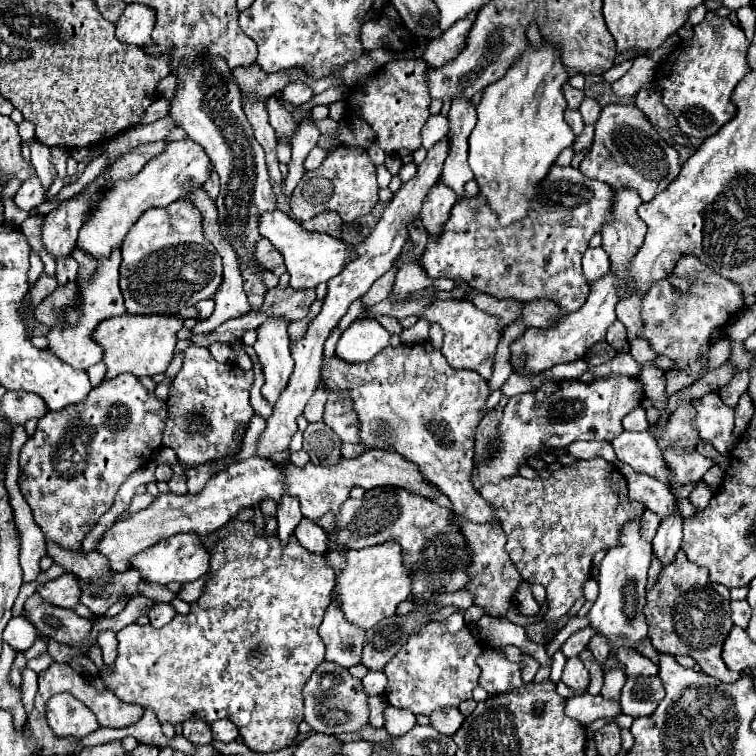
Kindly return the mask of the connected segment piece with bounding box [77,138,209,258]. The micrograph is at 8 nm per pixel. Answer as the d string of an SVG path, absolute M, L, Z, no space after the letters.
M181 140L181 142L169 142L167 150L161 156L155 156L145 168L135 174L129 180L117 180L107 192L105 198L93 208L89 222L81 226L77 248L93 258L107 258L113 250L121 246L125 240L129 228L139 220L139 216L157 206L169 206L171 202L185 198L189 188L185 188L185 182L193 182L193 186L201 186L209 176L209 158L205 156L205 150L195 144L193 140Z

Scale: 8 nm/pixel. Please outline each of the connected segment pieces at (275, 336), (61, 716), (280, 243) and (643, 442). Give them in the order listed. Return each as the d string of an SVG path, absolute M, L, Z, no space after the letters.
M273 316L265 320L257 330L259 338L253 346L265 374L261 394L271 406L275 406L277 398L289 384L289 376L293 372L293 358L289 354L289 336L285 328L287 320L283 318Z
M57 694L47 702L47 722L57 736L73 734L83 738L99 728L93 712L71 694Z
M275 208L273 212L261 214L259 234L267 238L283 254L285 268L291 274L291 288L295 290L305 290L305 288L309 290L321 282L327 282L329 278L337 276L341 268L355 256L353 248L347 248L343 240L337 240L327 234L319 234L319 232L305 232L297 220L289 218L279 208Z
M649 430L623 432L611 444L615 448L617 458L621 462L629 464L635 472L649 474L663 484L671 484L671 470L665 464L665 458L661 454L657 438Z

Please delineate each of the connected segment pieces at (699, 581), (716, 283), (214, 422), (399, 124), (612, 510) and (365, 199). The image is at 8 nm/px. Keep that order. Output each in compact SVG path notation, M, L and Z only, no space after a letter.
M677 552L675 562L661 570L661 576L653 590L647 592L647 604L643 608L649 624L649 638L655 650L665 654L685 654L697 660L701 670L725 684L733 684L741 678L739 672L729 672L721 662L721 644L733 628L729 590L725 586L713 588L709 584L709 572L687 560L685 552Z
M695 256L679 258L673 276L693 278L695 282L689 294L679 294L669 280L657 280L653 288L649 288L649 294L643 298L643 336L649 340L655 354L677 360L677 370L697 378L707 362L707 358L697 360L699 350L711 342L711 332L725 328L729 320L733 320L743 310L743 296L737 284L717 276L717 272L705 268Z
M189 346L185 362L175 376L169 392L169 416L163 432L163 446L175 450L177 460L191 468L205 464L205 460L225 458L239 452L237 430L247 426L253 418L249 404L249 388L253 384L253 370L241 370L233 362L217 362L207 348Z
M391 60L387 66L375 72L373 80L367 80L349 92L347 106L357 110L357 116L373 128L375 142L383 152L391 154L401 148L415 152L421 148L421 128L429 118L431 104L431 96L425 84L427 70L429 66L423 60Z
M603 458L579 460L573 466L565 466L563 470L553 472L549 478L527 480L515 476L503 480L501 484L485 484L479 494L495 508L495 514L507 534L505 548L523 580L539 582L547 588L549 610L545 614L545 620L549 624L565 616L571 610L571 606L579 598L583 598L583 582L591 576L591 562L595 552L599 552L601 548L613 548L619 540L621 526L633 516L641 516L645 512L641 504L629 502L627 480L613 464L605 462Z
M337 148L329 152L325 158L325 164L313 172L305 172L301 182L291 194L291 212L299 222L311 220L313 216L321 212L337 212L343 222L353 222L359 216L369 214L375 204L379 202L377 198L377 178L375 178L375 166L369 160L367 152L363 148Z

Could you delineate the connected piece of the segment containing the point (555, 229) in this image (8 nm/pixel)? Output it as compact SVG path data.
M555 164L549 170L549 176L539 184L529 216L517 224L511 224L509 228L501 228L501 224L497 224L497 216L493 216L493 210L489 208L489 204L485 204L485 198L481 194L471 200L457 202L451 210L449 220L443 224L441 234L427 238L427 246L419 256L419 266L427 272L431 280L463 280L471 288L481 290L485 294L497 298L515 298L521 302L553 300L555 304L559 304L563 314L571 314L579 310L589 296L589 286L581 276L581 258L589 246L591 236L601 232L601 228L611 220L613 190L609 188L609 184L591 180L583 176L577 168L561 168Z

